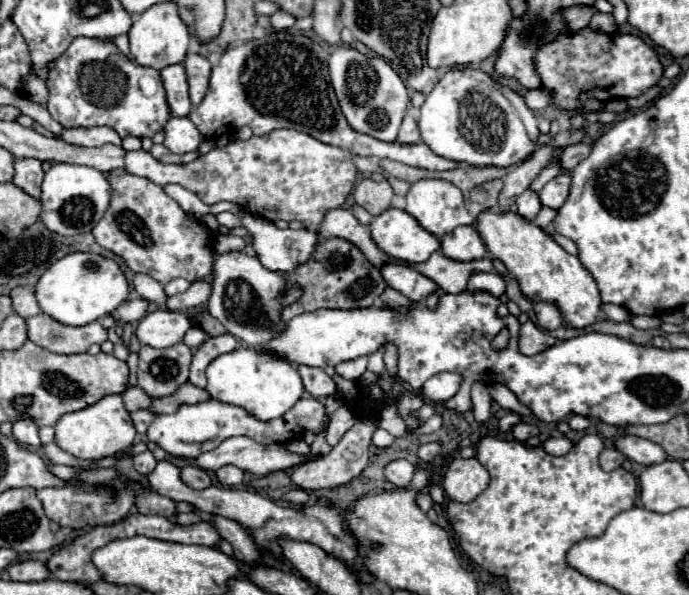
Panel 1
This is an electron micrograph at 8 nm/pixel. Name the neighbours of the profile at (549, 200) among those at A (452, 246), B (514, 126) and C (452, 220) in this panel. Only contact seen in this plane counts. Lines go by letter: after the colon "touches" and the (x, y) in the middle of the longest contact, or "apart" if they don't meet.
A: apart
B: apart
C: apart

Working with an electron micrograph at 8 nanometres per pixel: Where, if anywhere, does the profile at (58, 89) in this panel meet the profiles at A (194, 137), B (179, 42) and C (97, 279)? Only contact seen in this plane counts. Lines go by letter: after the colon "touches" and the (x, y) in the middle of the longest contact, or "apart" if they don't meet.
A: touches (166, 122)
B: touches (144, 66)
C: apart

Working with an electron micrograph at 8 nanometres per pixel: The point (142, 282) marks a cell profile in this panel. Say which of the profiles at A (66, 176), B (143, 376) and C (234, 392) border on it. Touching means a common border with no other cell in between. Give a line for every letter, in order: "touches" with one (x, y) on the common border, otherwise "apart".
A: apart
B: apart
C: apart

